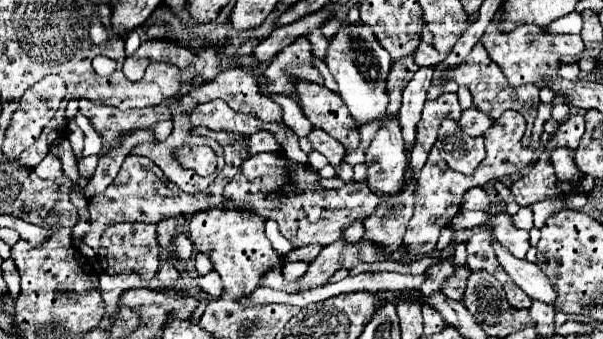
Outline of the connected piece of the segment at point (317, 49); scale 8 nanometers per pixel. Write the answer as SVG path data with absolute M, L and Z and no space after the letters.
M313 30L307 38L311 43L312 53L323 60L327 54L328 40L322 35L321 30Z

